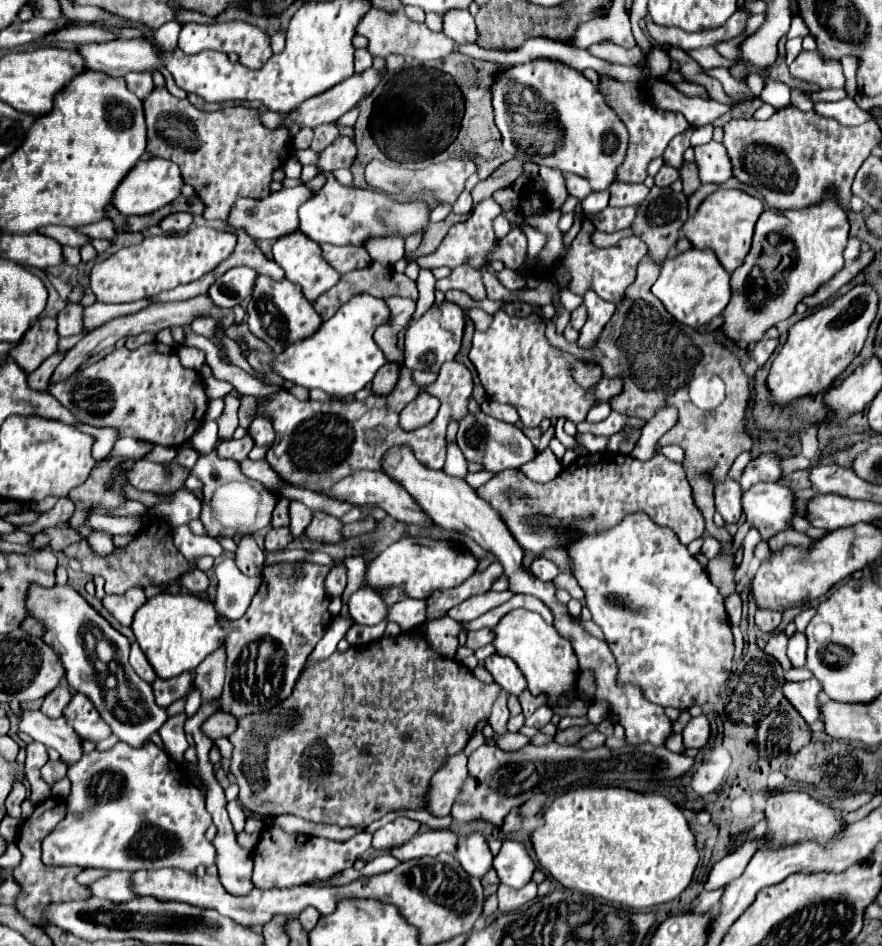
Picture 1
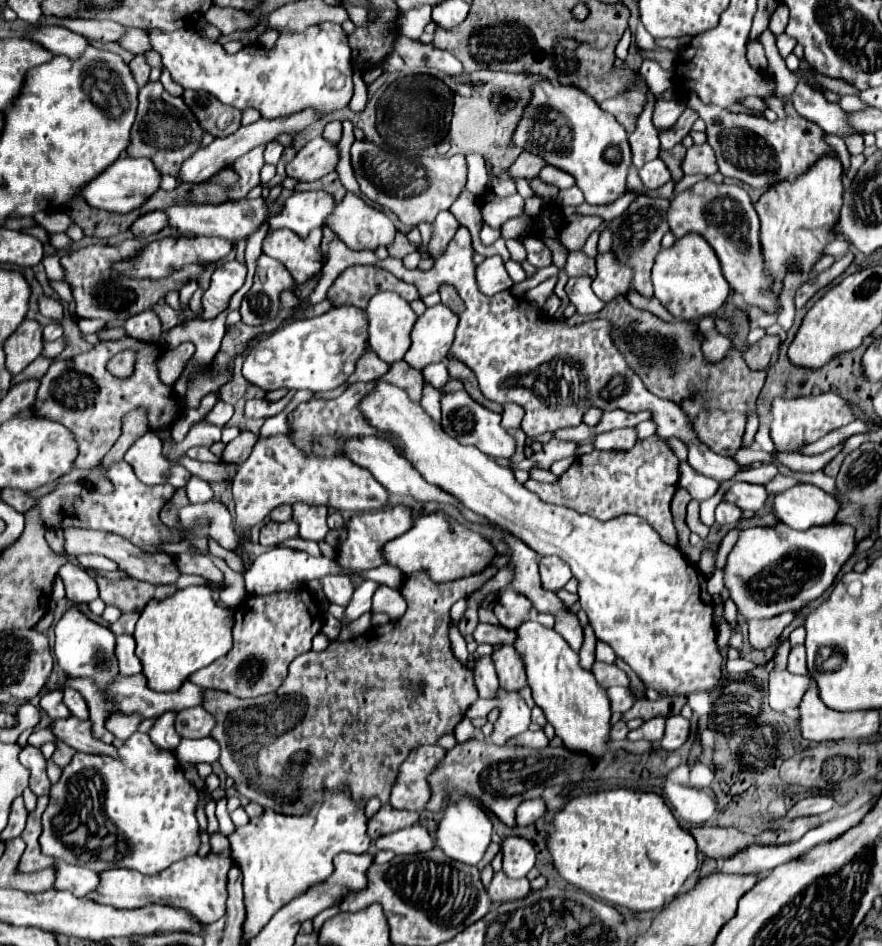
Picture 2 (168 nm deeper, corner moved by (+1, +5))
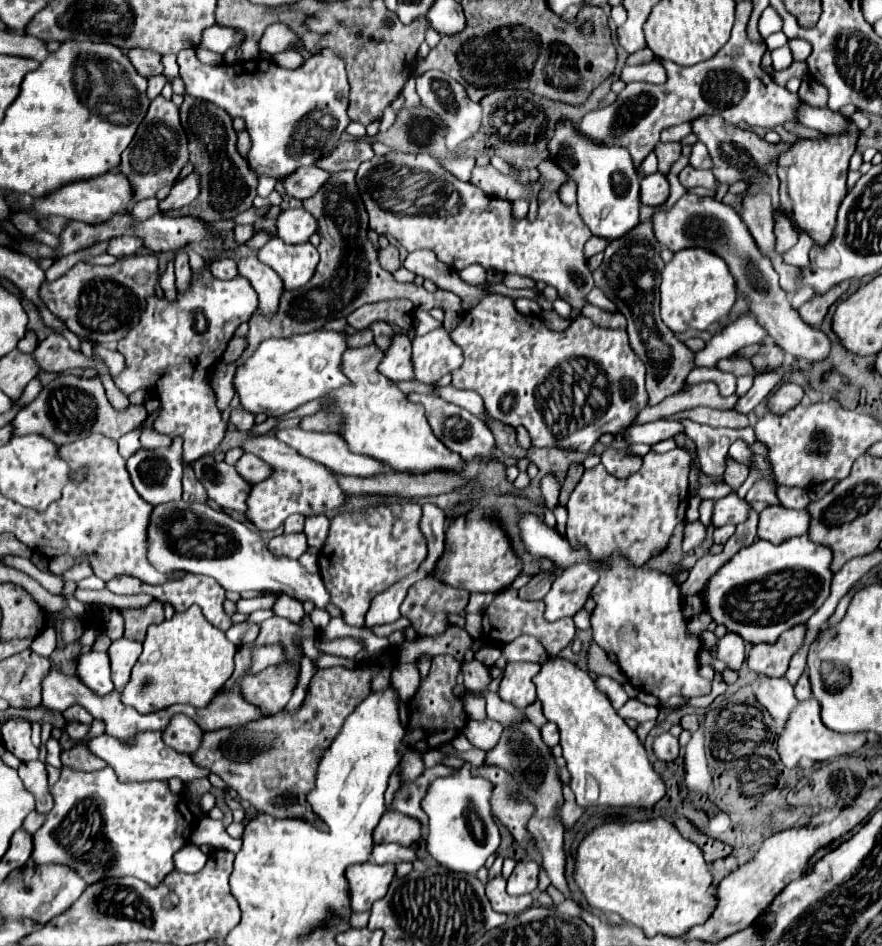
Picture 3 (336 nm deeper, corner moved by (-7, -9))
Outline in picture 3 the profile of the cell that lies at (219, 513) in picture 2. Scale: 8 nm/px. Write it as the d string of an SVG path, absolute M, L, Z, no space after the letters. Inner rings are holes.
M178 500L152 508L148 524L148 562L162 574L190 572L210 576L226 592L240 594L248 590L270 590L300 602L312 600L318 608L324 608L330 602L330 594L318 574L306 572L298 560L272 554L260 532L250 530L232 516L200 502L190 504Z

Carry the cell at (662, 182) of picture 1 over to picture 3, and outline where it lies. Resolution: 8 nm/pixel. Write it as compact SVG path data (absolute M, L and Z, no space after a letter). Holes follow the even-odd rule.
M656 172L650 174L646 178L642 178L640 182L640 200L646 206L662 206L668 200L670 194L670 186L664 174Z

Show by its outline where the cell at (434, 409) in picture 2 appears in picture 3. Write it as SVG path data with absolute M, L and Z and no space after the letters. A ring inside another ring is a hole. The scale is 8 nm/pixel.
M394 336L392 338L392 344L386 350L382 366L378 366L378 370L394 382L414 378L414 372L412 372L414 368L410 364L410 340L406 336Z

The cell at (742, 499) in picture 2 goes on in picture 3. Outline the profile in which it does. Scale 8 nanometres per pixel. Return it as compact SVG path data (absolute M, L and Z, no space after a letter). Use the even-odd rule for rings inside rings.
M728 494L714 502L712 508L712 526L724 526L724 524L740 524L746 520L750 510L750 504L746 500L740 500L736 494Z

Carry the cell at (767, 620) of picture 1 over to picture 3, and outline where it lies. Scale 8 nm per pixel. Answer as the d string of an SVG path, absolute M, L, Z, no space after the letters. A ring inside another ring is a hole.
M798 624L786 632L774 642L774 644L756 644L750 650L748 656L748 666L764 676L780 678L786 674L790 658L800 650L804 644L806 636L806 626Z

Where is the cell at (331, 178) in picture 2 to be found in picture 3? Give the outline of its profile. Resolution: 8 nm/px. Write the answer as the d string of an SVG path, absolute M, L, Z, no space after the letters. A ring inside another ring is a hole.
M352 170L330 174L330 178L322 184L322 188L314 196L304 200L304 210L310 212L318 222L318 230L316 230L320 234L318 268L308 284L290 292L282 292L280 306L274 316L254 314L250 318L248 350L242 354L242 358L236 360L236 366L242 364L242 360L246 360L246 356L250 356L250 352L254 352L254 348L266 338L282 338L282 336L302 334L302 332L314 332L324 328L324 324L330 320L346 318L350 312L358 310L360 306L380 302L380 300L408 298L416 308L426 312L432 308L442 308L446 314L444 318L446 332L452 332L460 324L462 304L456 294L448 290L426 292L422 286L416 286L414 282L400 284L392 278L390 272L380 268L376 258L376 248L368 238L368 214L362 204L360 192L356 188L354 176L356 172Z

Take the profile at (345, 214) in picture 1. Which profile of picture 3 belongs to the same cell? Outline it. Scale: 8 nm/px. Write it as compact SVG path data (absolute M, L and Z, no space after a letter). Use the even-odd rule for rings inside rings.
M304 208L282 210L276 218L276 236L286 244L302 244L316 232L316 220Z

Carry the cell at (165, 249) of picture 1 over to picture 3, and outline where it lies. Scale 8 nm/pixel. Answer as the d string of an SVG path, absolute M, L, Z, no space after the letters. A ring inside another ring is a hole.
M222 258L222 260L214 260L210 264L210 272L218 278L218 280L232 280L238 276L238 268L236 262L230 258Z

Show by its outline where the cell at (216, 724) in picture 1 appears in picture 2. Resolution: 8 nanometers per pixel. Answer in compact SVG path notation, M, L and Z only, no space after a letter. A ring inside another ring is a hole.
M202 706L180 710L176 718L176 730L182 738L204 738L210 736L214 728L214 716Z

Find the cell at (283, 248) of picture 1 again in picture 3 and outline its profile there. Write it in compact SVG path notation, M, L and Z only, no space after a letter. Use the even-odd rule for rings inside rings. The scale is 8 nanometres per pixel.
M272 238L258 250L258 260L280 276L286 290L294 290L304 286L314 274L318 250L310 242L288 246L282 240Z

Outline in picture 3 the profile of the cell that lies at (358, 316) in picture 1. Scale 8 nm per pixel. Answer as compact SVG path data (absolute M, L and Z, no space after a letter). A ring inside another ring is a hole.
M328 330L264 340L252 356L236 368L232 384L240 398L240 406L252 414L264 412L266 416L282 416L304 402L324 396L324 392L340 388L346 384L346 376L342 376L340 370L342 352L346 348L344 334Z

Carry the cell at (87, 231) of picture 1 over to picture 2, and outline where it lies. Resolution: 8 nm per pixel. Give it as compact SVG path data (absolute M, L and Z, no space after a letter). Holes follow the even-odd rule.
M42 212L42 214L36 214L34 220L52 234L66 232L74 224L74 220L70 216L66 216L66 212Z

